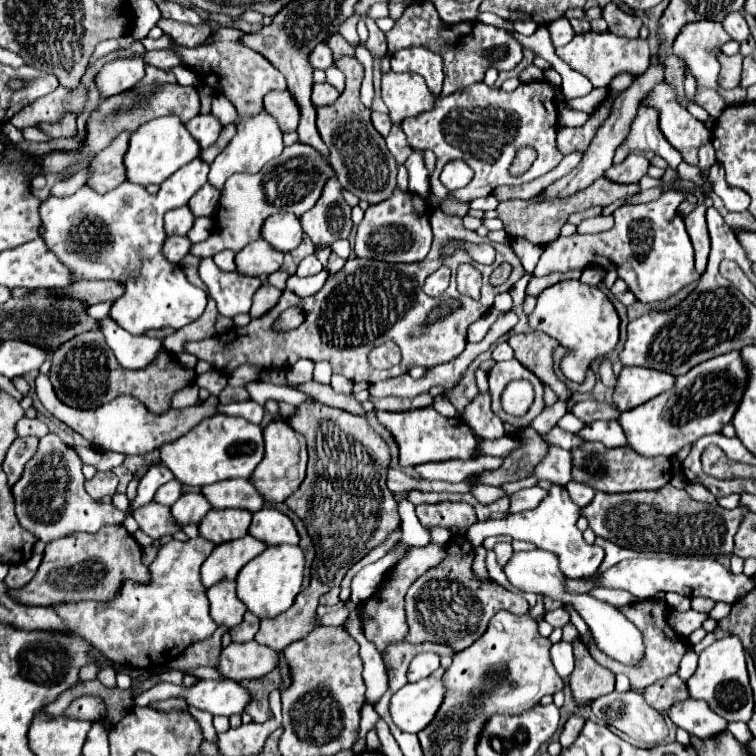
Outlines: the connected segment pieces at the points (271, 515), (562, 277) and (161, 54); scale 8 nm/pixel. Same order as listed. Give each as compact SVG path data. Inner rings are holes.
M260 509L252 515L248 533L266 545L298 545L300 537L294 523L278 509Z
M568 271L568 273L550 273L546 277L534 277L528 281L528 287L526 287L526 295L532 295L532 297L538 297L546 287L554 285L554 283L560 283L560 281L568 281L568 279L578 279L582 275L582 271Z
M164 49L164 51L146 51L140 57L142 57L144 63L154 65L158 69L166 69L166 71L170 67L174 67L174 65L180 65L180 59L176 57L176 53L174 51L168 51L168 49Z

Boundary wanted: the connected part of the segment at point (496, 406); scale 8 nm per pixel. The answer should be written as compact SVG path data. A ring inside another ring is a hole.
M510 359L510 361L496 363L496 365L490 369L488 377L490 377L488 381L490 381L490 395L492 395L492 411L494 411L504 423L510 423L510 425L516 425L516 427L528 427L528 425L534 421L534 417L538 417L538 415L542 413L542 409L544 409L544 385L542 385L542 381L526 369L520 361ZM512 379L529 380L532 385L534 385L534 393L536 393L532 409L530 409L524 417L520 417L520 419L508 415L508 413L500 407L500 393L502 393L502 389L504 389Z

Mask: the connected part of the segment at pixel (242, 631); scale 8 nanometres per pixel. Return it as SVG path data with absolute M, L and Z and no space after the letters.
M246 613L242 623L236 625L234 629L230 629L230 635L232 635L232 641L238 641L238 643L244 643L244 641L252 641L256 631L258 631L258 617L254 617L252 613Z

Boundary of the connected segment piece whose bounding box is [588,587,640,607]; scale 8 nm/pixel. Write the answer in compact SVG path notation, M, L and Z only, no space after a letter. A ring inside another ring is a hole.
M592 589L592 591L588 591L594 599L600 599L600 601L604 601L604 603L610 603L610 605L614 605L614 607L622 607L622 605L626 605L626 603L634 603L634 601L640 601L640 599L636 599L636 597L632 597L628 591L618 591L618 589Z

